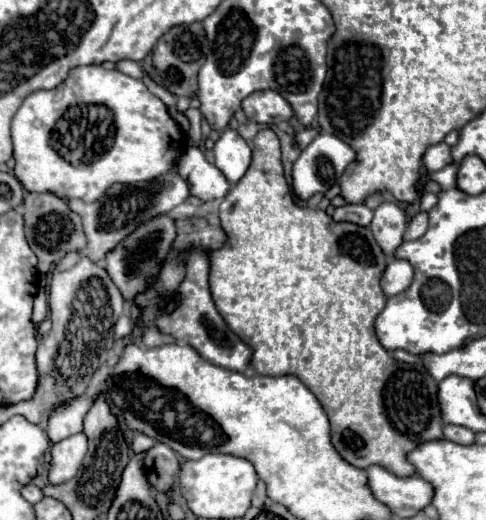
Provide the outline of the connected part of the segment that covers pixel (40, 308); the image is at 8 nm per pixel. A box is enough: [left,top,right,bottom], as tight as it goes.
[32,296,48,326]

